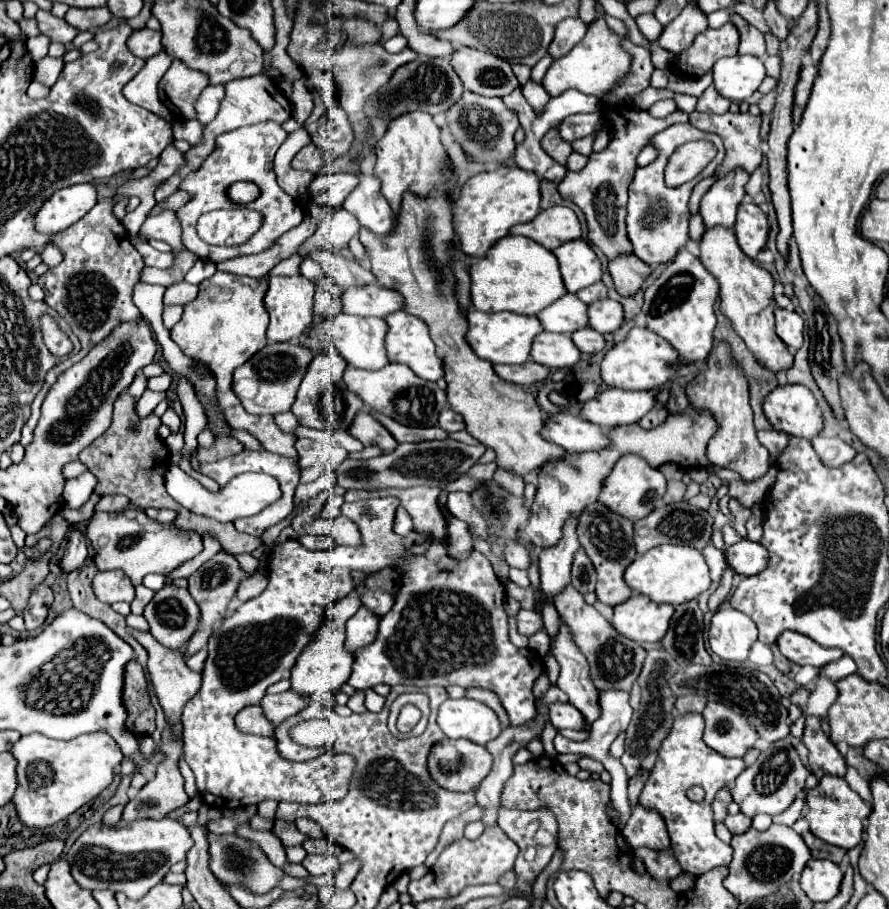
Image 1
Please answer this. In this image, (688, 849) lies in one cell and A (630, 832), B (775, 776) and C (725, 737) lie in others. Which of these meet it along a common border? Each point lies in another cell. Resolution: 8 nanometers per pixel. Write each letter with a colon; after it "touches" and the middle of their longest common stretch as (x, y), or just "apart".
A: touches (662, 819)
B: touches (738, 775)
C: touches (711, 747)

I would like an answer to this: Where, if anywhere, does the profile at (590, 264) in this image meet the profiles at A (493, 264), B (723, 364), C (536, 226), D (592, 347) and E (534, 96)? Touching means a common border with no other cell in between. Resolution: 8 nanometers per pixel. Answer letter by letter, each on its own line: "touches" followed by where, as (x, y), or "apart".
A: touches (560, 271)
B: apart
C: touches (566, 241)
D: apart
E: apart

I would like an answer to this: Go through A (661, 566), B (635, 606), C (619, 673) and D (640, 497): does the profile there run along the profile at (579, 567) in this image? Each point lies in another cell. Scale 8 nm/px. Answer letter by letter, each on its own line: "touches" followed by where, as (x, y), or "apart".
A: apart
B: apart
C: touches (576, 589)
D: apart

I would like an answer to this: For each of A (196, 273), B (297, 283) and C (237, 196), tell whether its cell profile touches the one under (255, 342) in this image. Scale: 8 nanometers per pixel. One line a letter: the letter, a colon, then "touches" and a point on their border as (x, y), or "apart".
A: touches (207, 277)
B: touches (264, 296)
C: apart

